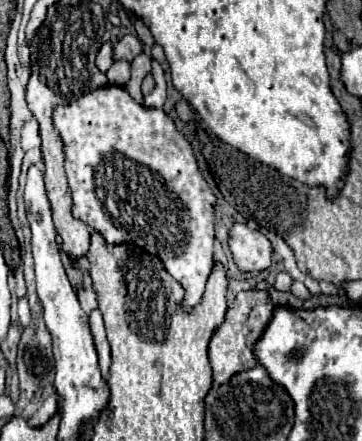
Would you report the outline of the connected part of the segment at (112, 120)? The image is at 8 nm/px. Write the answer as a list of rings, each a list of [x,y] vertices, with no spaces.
[[[105,86],[67,106],[57,106],[53,122],[65,146],[65,170],[73,192],[73,216],[89,224],[109,244],[133,242],[143,246],[147,252],[157,254],[167,272],[185,288],[183,306],[187,310],[193,308],[215,266],[215,196],[199,172],[189,142],[177,132],[171,118],[163,110],[137,104],[123,86]]]

